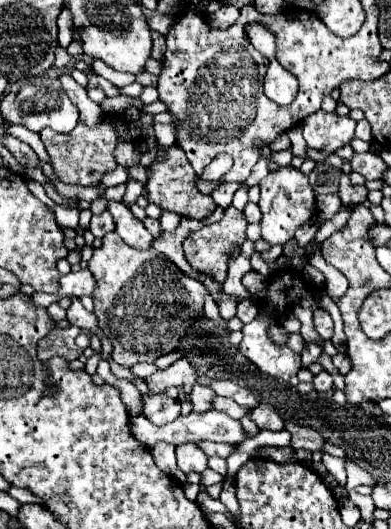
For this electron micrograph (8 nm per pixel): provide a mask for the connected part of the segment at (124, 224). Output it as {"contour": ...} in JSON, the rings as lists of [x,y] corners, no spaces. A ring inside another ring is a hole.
{"contour":[[[108,202],[108,212],[114,216],[116,222],[116,232],[120,234],[120,238],[134,246],[134,248],[150,248],[152,242],[152,234],[144,228],[144,224],[132,216],[132,212],[128,210],[126,204],[122,202]]]}

